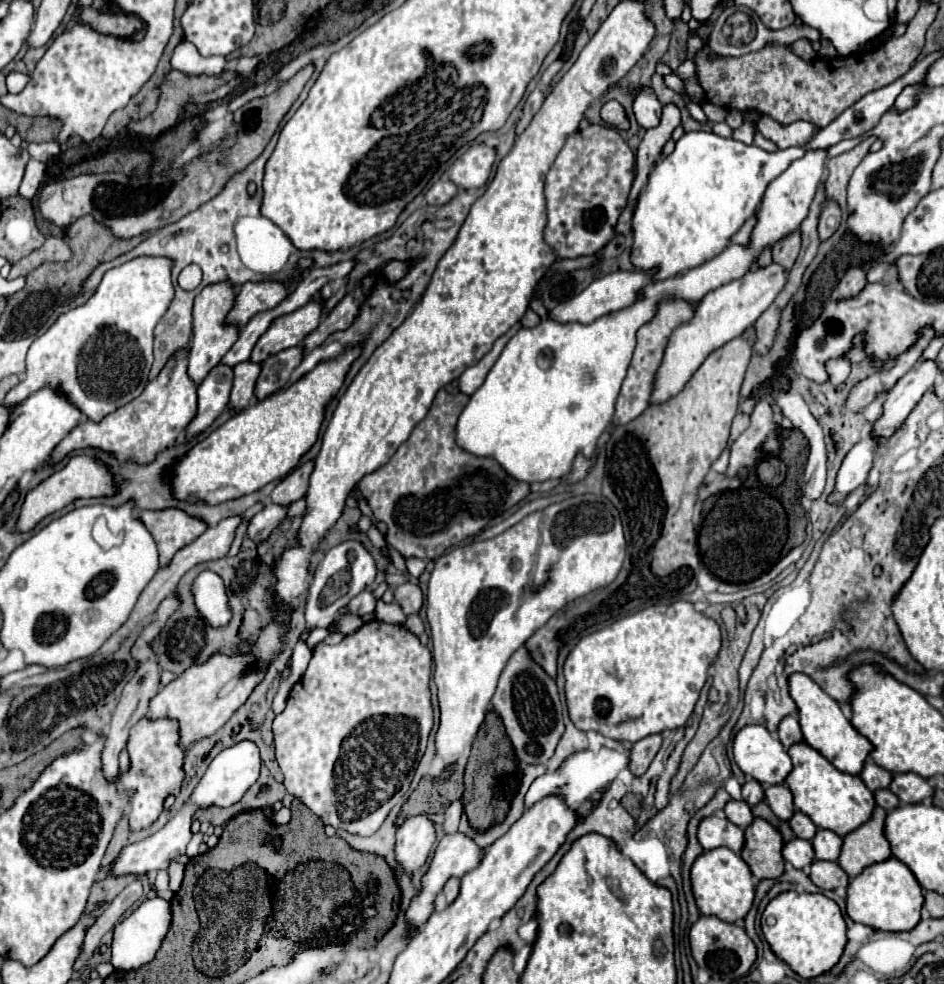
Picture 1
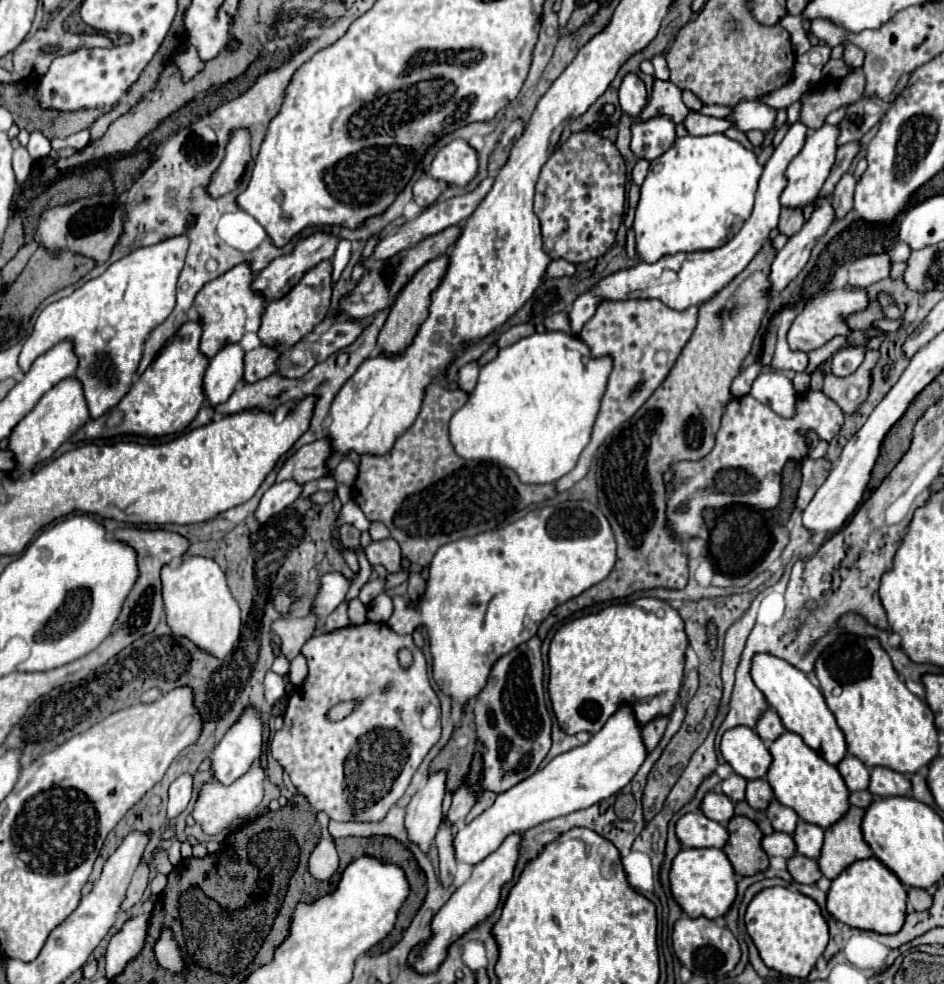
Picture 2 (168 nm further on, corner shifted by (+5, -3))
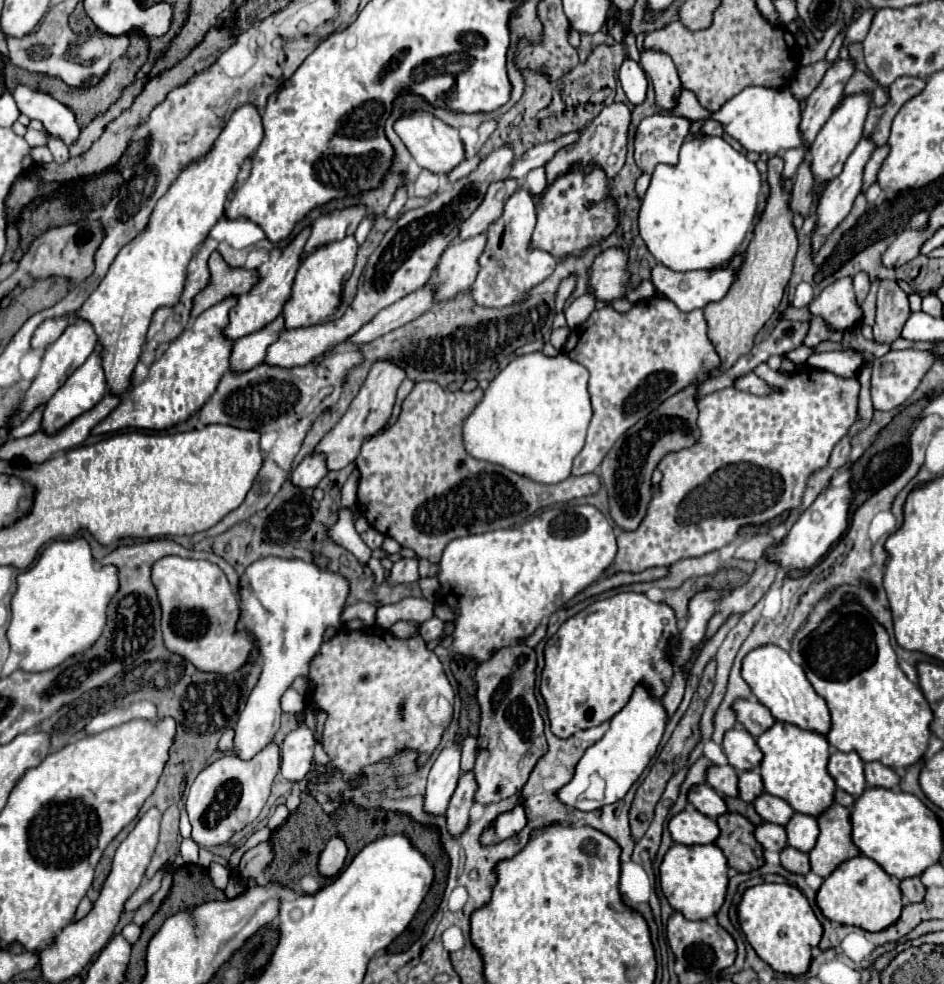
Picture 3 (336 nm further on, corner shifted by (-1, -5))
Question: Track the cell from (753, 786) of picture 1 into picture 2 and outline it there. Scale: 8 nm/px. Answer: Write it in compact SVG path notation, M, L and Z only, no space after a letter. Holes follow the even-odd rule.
M730 773L726 779L720 781L720 787L722 787L722 793L724 793L726 797L730 797L734 803L738 803L738 801L744 799L746 779L740 777L738 773Z

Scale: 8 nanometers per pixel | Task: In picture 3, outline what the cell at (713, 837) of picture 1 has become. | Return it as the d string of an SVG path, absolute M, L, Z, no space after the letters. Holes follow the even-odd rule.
M682 811L674 815L668 829L674 843L682 845L708 845L716 841L716 835L720 835L716 821L700 811Z

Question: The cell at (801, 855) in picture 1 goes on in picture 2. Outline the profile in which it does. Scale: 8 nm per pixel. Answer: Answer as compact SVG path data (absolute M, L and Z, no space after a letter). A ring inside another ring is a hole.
M774 831L772 835L764 835L762 837L762 849L768 855L780 855L780 857L786 857L786 859L790 859L796 853L792 835L778 833L778 831Z

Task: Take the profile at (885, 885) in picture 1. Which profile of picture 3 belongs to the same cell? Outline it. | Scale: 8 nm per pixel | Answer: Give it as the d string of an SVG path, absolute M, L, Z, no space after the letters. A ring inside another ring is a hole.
M858 855L854 859L844 861L830 877L824 879L816 903L822 909L824 917L842 925L856 925L864 931L882 931L900 919L902 905L902 891L892 881L892 877L870 857Z

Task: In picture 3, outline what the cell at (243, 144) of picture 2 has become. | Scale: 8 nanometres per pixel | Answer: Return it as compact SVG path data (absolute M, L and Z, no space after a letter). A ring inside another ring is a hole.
M242 105L234 111L214 149L204 161L188 165L168 193L156 203L148 227L132 239L114 259L110 271L84 305L68 315L46 319L32 335L32 349L44 351L54 343L74 319L88 321L102 345L102 369L110 395L124 395L132 385L132 373L140 359L148 327L160 307L174 307L180 301L186 283L186 267L194 249L208 237L210 229L224 215L228 193L236 183L240 165L254 155L262 141L262 119L254 105Z

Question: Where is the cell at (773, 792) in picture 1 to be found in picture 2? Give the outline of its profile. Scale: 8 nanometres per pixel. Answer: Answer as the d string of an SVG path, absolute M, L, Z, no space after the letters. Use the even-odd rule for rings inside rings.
M752 779L746 785L746 803L750 807L754 807L754 809L764 811L766 805L770 803L772 795L774 793L772 793L772 789L770 789L770 785L768 785L766 779Z

